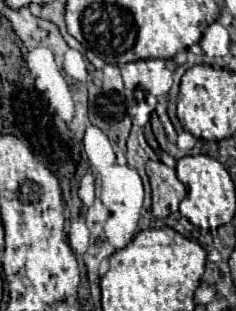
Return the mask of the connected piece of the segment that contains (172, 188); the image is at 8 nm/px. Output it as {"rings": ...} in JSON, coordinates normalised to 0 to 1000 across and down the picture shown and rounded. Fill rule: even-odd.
{"rings":[[[682,518],[623,524],[623,569],[648,608],[648,691],[708,698],[758,672],[758,653],[784,633],[784,595],[750,576],[733,537],[708,537]]]}

